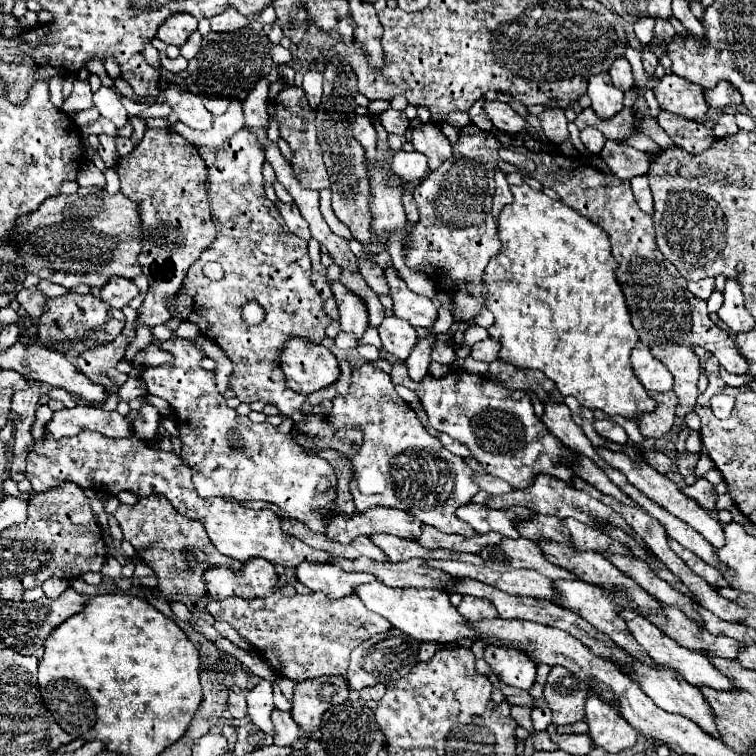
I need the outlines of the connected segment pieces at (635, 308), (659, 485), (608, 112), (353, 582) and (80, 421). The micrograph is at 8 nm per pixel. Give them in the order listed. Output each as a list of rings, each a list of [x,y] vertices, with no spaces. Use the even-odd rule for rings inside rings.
[[[545,153],[543,165],[547,165],[551,171],[557,169],[559,173],[563,173],[561,183],[547,183],[559,193],[561,201],[587,219],[595,221],[609,235],[611,253],[617,261],[615,277],[623,289],[625,303],[631,313],[631,323],[639,335],[639,341],[647,347],[663,343],[677,343],[687,347],[701,345],[711,355],[715,355],[721,367],[725,367],[729,373],[747,373],[749,365],[747,361],[743,361],[743,357],[739,357],[733,337],[721,331],[709,319],[707,303],[689,293],[683,275],[657,249],[653,219],[635,205],[629,181],[623,181],[611,173],[601,173],[595,167],[579,161],[577,157],[571,159],[561,153]]]
[[[599,449],[599,455],[611,465],[611,467],[615,467],[615,469],[619,469],[629,481],[631,481],[631,485],[635,485],[641,493],[645,493],[649,499],[653,499],[657,505],[661,505],[663,509],[667,509],[671,515],[675,515],[675,517],[679,517],[681,521],[685,521],[685,523],[689,523],[695,531],[699,531],[713,547],[723,547],[725,545],[725,535],[723,535],[723,525],[719,523],[719,521],[715,521],[713,517],[711,517],[711,513],[709,511],[705,511],[703,507],[699,507],[695,501],[691,501],[689,497],[685,497],[679,489],[677,489],[677,485],[671,481],[671,479],[667,479],[665,475],[661,475],[661,473],[657,473],[653,467],[649,467],[649,465],[637,465],[637,463],[633,463],[625,453],[615,453],[615,451],[609,451],[609,449]]]
[[[609,73],[589,77],[589,99],[591,109],[601,119],[611,119],[623,109],[623,93],[611,85]]]
[[[303,561],[297,569],[297,579],[309,587],[311,591],[321,591],[329,599],[341,599],[355,593],[357,585],[373,583],[375,575],[371,573],[355,573],[355,571],[343,571],[337,565],[311,565]]]
[[[77,405],[73,409],[61,409],[53,413],[53,419],[45,425],[45,429],[55,437],[67,437],[77,435],[83,429],[99,431],[107,437],[131,437],[133,427],[129,421],[125,421],[123,415],[117,411],[103,411],[97,407]]]

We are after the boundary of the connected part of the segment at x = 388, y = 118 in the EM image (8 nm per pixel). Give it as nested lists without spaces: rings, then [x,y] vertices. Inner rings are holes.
[[[387,109],[381,113],[381,125],[385,127],[387,133],[395,133],[395,135],[405,135],[409,129],[409,119],[403,111],[395,111],[395,109]]]

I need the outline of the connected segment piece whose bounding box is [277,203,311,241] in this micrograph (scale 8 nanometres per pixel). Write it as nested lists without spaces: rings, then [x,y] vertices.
[[[277,203],[277,209],[279,209],[279,213],[283,215],[283,219],[285,219],[285,223],[287,223],[287,227],[289,227],[291,233],[295,233],[297,237],[301,237],[301,239],[305,239],[305,241],[311,239],[309,225],[307,225],[307,221],[303,221],[303,217],[301,217],[301,213],[299,213],[299,209],[297,209],[295,205]]]

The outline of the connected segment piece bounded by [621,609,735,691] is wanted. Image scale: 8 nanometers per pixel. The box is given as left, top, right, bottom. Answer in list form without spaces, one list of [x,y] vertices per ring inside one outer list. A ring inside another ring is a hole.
[[[623,609],[621,615],[625,617],[627,627],[629,627],[629,631],[633,633],[633,637],[637,639],[637,643],[651,655],[651,659],[653,659],[655,663],[665,665],[665,667],[677,671],[677,673],[679,673],[687,683],[691,683],[693,687],[711,687],[711,689],[715,689],[715,691],[731,691],[731,689],[735,689],[735,685],[733,685],[719,669],[715,669],[715,667],[711,665],[711,661],[707,661],[705,657],[699,657],[699,653],[691,653],[689,649],[683,649],[681,645],[677,645],[671,637],[667,637],[661,629],[657,629],[649,619],[637,615],[637,613],[631,611],[631,609]]]

